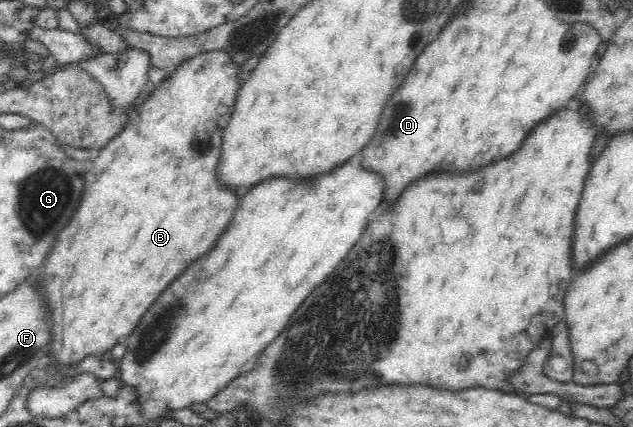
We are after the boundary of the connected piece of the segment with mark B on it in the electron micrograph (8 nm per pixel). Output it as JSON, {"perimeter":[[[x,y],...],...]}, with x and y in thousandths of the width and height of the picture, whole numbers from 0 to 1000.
{"perimeter":[[[336,117],[332,122],[324,122],[319,126],[311,126],[308,133],[302,133],[295,143],[284,148],[273,166],[265,166],[264,176],[245,199],[243,206],[239,206],[232,213],[232,220],[227,225],[226,241],[218,246],[220,255],[215,255],[207,269],[204,269],[199,290],[194,295],[194,302],[185,314],[180,316],[156,354],[153,354],[152,370],[139,384],[137,398],[133,410],[133,443],[128,461],[128,471],[125,471],[125,480],[122,489],[118,489],[118,499],[115,499],[115,508],[112,508],[112,518],[106,525],[106,532],[93,546],[88,555],[90,567],[84,583],[81,583],[81,593],[74,597],[73,607],[70,609],[68,623],[58,637],[58,649],[62,644],[68,644],[68,649],[62,649],[62,667],[58,667],[58,679],[65,672],[65,681],[74,691],[74,705],[77,705],[77,714],[81,714],[81,728],[84,728],[84,822],[81,822],[82,848],[92,850],[122,850],[126,841],[139,831],[147,831],[150,822],[153,822],[153,831],[158,834],[160,827],[174,817],[179,806],[182,806],[183,794],[191,789],[191,785],[201,785],[204,775],[216,761],[216,752],[220,752],[220,742],[232,728],[232,719],[245,705],[245,696],[302,616],[302,611],[308,611],[314,597],[321,597],[336,569],[340,569],[340,560],[355,541],[355,532],[359,532],[359,522],[365,518],[365,508],[368,508],[368,499],[371,499],[371,489],[378,485],[379,461],[374,454],[374,445],[368,445],[362,440],[362,436],[355,436],[352,426],[346,424],[346,415],[343,415],[343,391],[346,368],[349,368],[349,335],[351,335],[351,311],[354,309],[355,297],[359,297],[360,283],[368,265],[373,227],[379,211],[378,187],[382,180],[379,166],[379,150],[374,148],[368,136],[365,136],[365,126],[355,117]]]}

